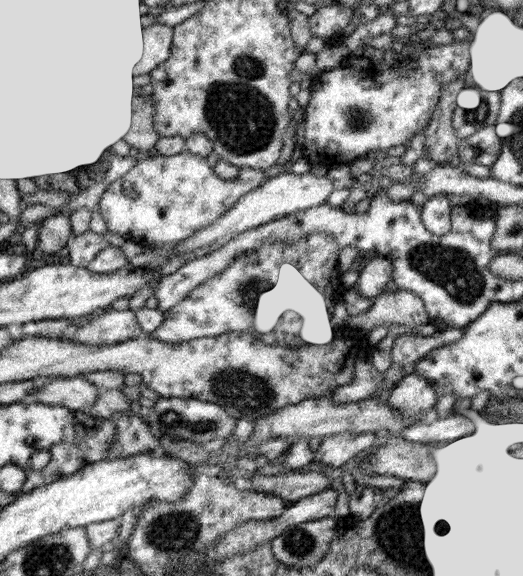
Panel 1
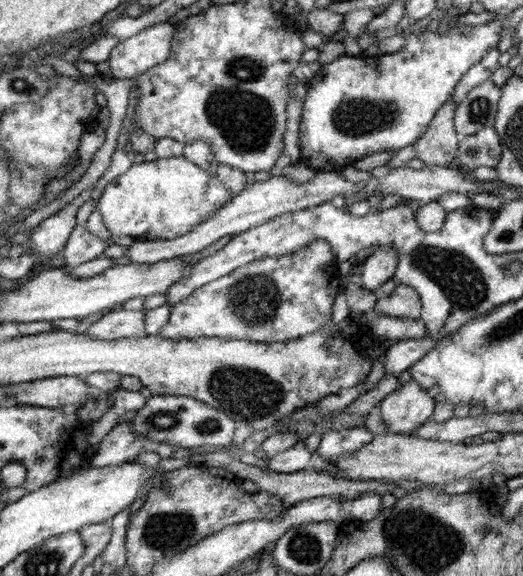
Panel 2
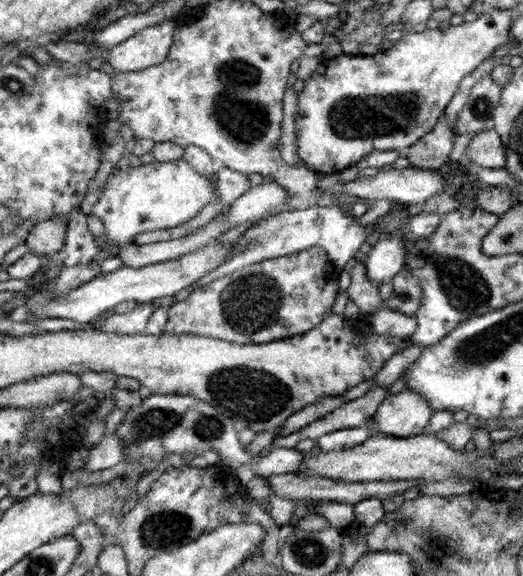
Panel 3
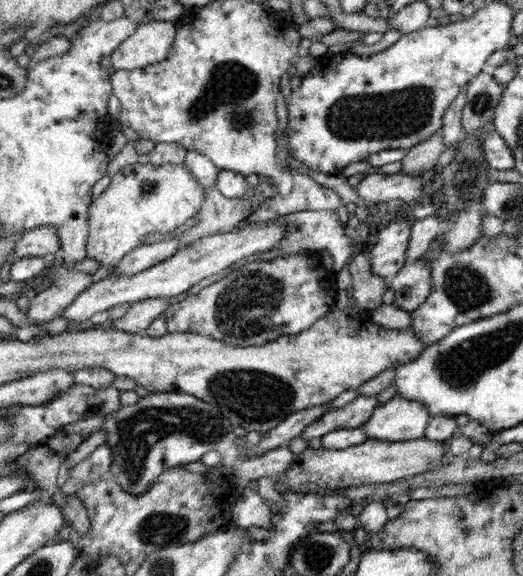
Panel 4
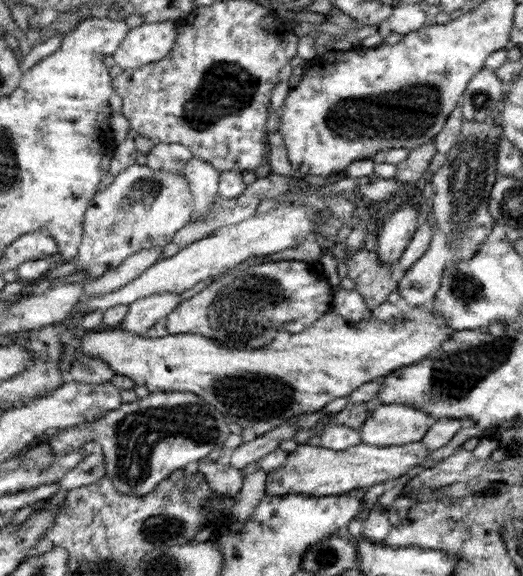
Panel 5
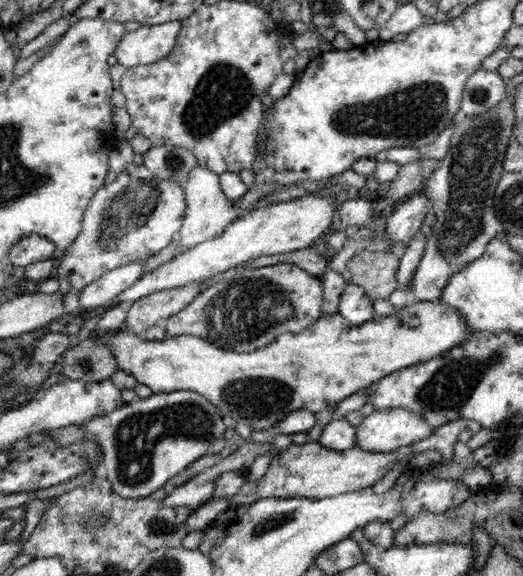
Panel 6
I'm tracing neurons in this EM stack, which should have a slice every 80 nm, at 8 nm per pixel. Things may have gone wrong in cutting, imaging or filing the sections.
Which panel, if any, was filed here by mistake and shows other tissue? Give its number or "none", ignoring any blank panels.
none

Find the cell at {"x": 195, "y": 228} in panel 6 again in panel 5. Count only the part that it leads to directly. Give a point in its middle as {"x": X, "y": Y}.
{"x": 205, "y": 180}

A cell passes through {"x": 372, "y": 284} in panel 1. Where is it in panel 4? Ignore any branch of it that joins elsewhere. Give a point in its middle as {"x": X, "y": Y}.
{"x": 387, "y": 258}

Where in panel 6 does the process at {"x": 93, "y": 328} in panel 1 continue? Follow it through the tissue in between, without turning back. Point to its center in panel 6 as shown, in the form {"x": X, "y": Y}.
{"x": 145, "y": 313}

